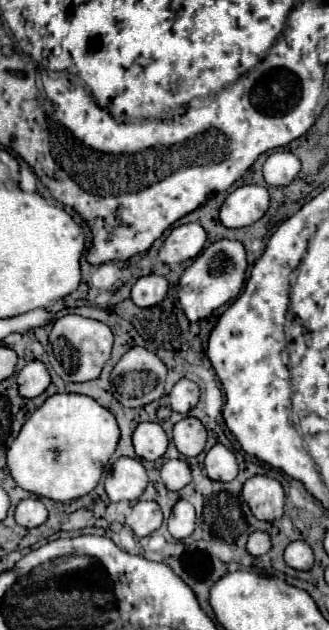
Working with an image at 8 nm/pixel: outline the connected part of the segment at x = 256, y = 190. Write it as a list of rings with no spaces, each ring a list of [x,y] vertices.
[[[244,185],[234,189],[220,207],[224,227],[248,227],[268,211],[270,195],[262,185]]]

